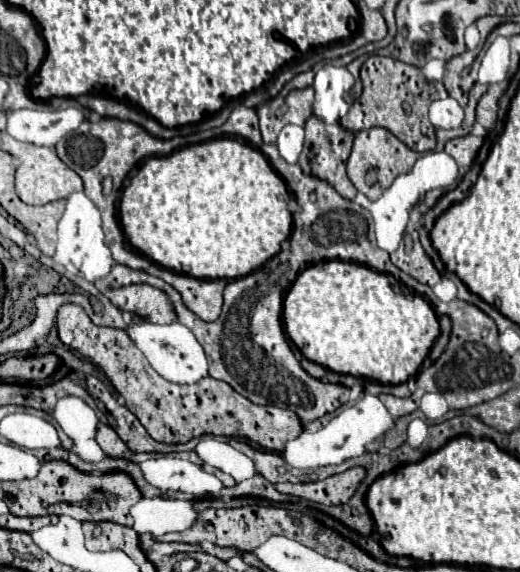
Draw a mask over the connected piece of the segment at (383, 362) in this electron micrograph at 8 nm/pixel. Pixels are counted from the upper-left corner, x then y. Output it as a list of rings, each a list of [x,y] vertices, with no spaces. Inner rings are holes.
[[[321,261],[317,265],[307,267],[291,285],[289,293],[285,295],[283,301],[283,321],[285,321],[285,333],[287,337],[295,343],[295,347],[303,353],[303,357],[307,357],[309,361],[335,371],[335,373],[343,373],[343,375],[353,375],[353,377],[361,377],[361,379],[369,379],[369,381],[377,381],[381,385],[399,385],[405,383],[411,375],[417,373],[417,369],[421,367],[423,359],[429,355],[435,339],[439,337],[439,321],[435,311],[431,309],[431,305],[417,293],[413,293],[411,289],[407,289],[405,285],[401,285],[399,281],[395,281],[391,275],[387,273],[375,273],[373,269],[367,269],[365,265],[357,265],[357,263],[347,263],[347,261]]]

